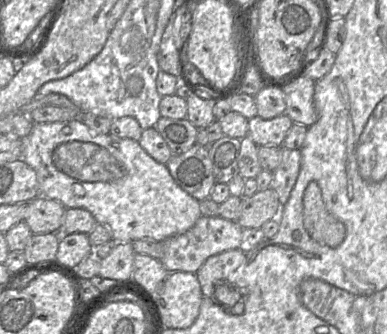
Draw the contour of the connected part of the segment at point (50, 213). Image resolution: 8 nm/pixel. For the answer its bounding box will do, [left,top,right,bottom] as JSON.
[26,196,66,234]

